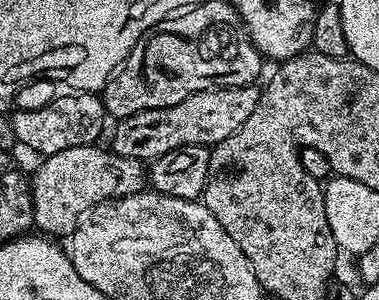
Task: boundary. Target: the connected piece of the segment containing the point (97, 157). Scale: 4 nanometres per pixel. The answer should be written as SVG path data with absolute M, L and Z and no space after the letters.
M101 145L64 148L64 152L45 155L44 160L35 168L30 178L30 195L34 205L34 226L43 235L62 240L73 234L80 220L96 204L113 198L123 198L129 194L141 194L148 186L148 170L141 158L125 158L115 154L113 149L101 150Z

